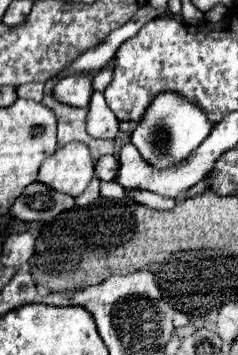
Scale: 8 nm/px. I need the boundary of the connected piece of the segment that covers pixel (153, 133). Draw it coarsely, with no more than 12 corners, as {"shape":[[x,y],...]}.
{"shape":[[161,92],[131,134],[151,168],[189,158],[211,120]]}

